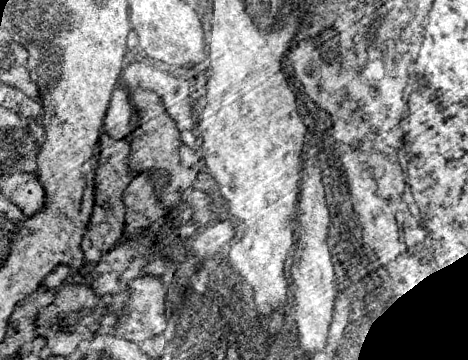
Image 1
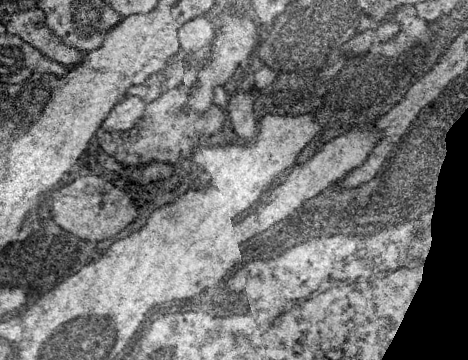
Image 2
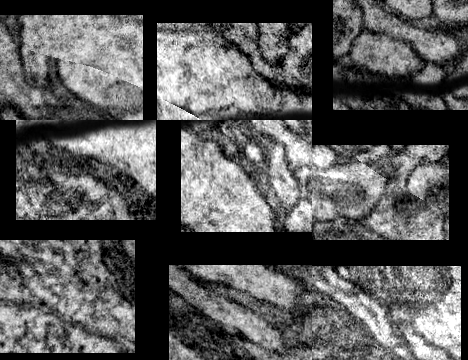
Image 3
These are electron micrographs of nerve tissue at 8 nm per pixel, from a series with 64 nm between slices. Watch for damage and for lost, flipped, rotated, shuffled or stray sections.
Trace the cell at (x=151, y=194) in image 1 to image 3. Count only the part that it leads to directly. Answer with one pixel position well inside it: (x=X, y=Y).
(x=322, y=157)

